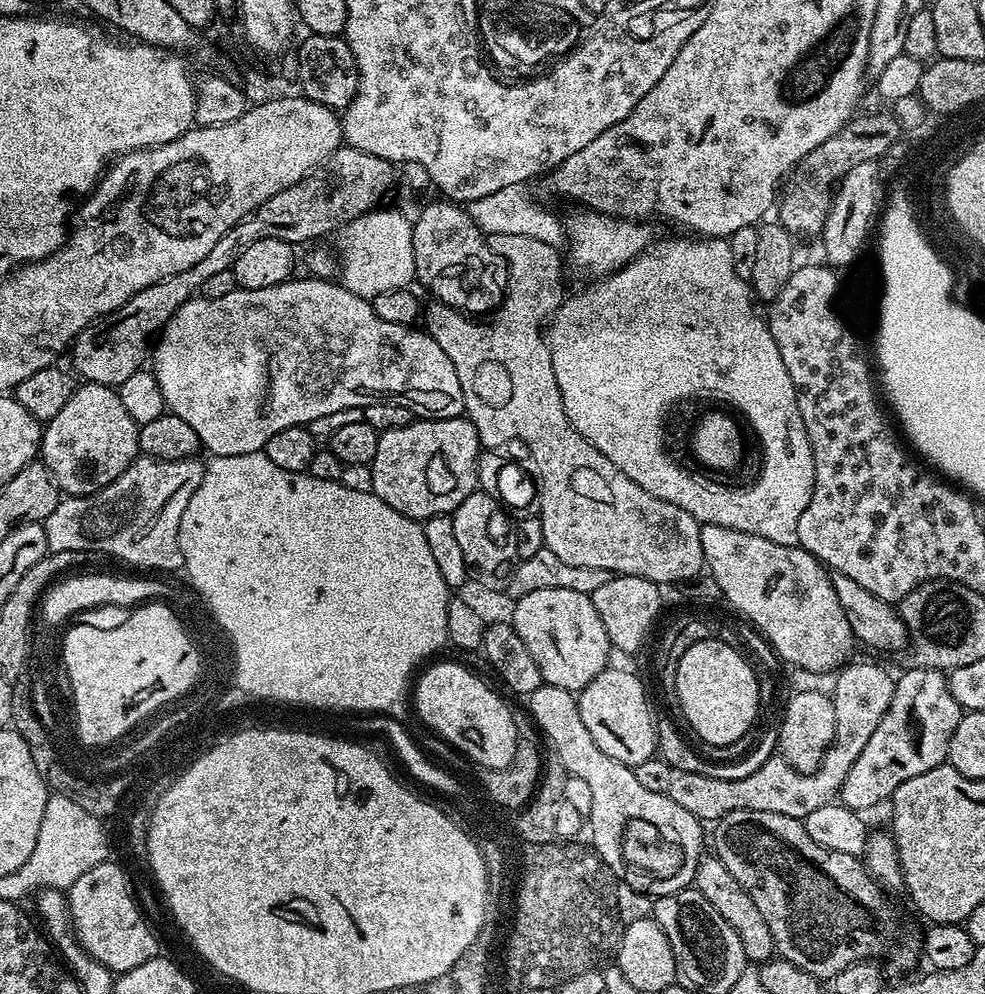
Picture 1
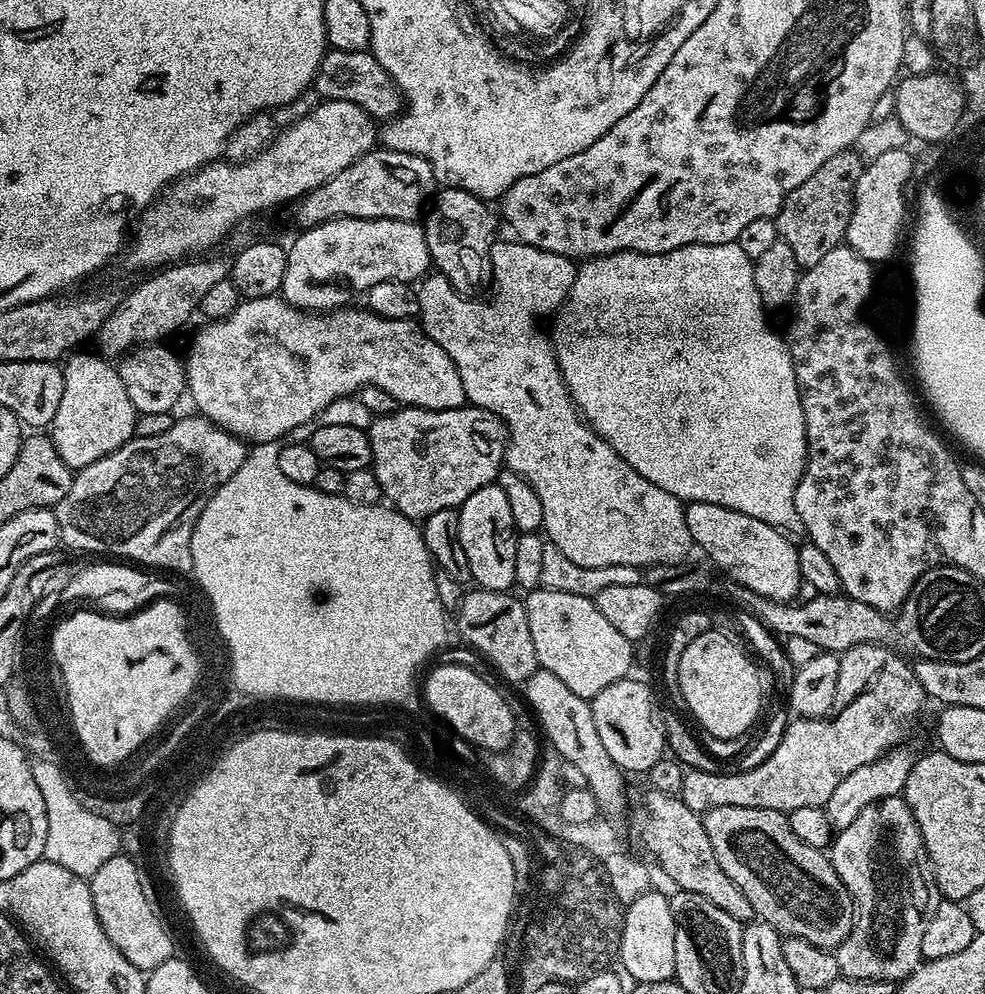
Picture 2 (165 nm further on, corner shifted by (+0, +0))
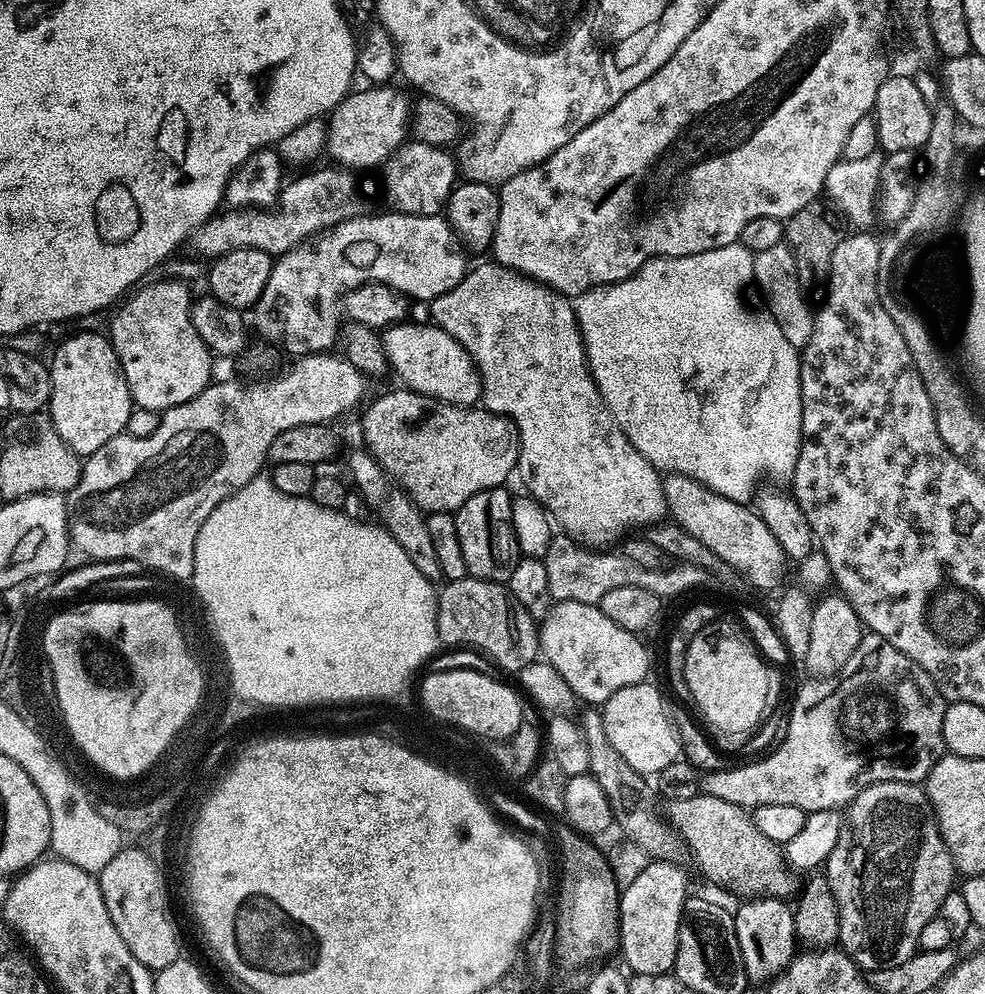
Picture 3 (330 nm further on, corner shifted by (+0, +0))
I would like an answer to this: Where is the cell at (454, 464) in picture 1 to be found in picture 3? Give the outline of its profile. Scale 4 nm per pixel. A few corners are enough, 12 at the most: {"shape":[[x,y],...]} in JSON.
{"shape":[[411,390],[364,412],[367,451],[421,512],[507,485],[516,429]]}

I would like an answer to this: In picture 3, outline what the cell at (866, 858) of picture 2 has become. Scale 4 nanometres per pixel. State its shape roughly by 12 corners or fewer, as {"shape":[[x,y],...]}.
{"shape":[[920,784],[866,786],[826,875],[871,974],[918,951],[958,869]]}

